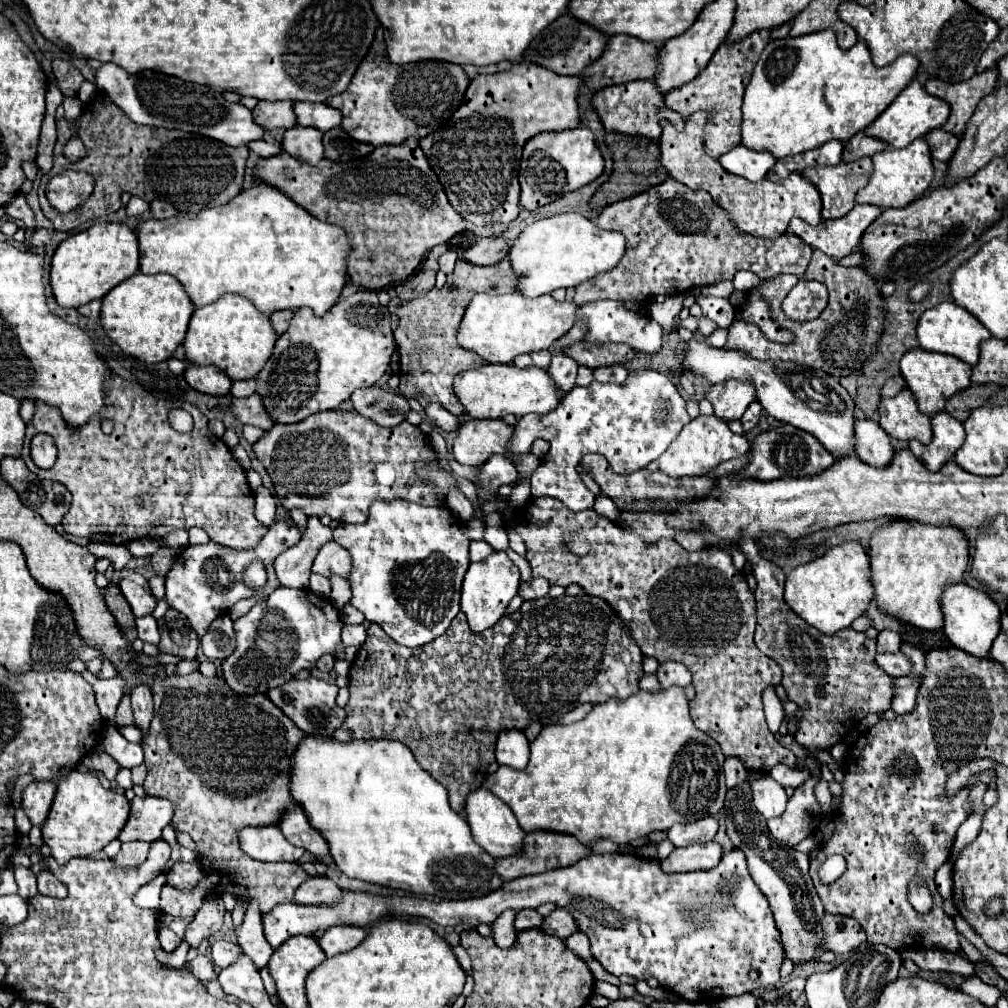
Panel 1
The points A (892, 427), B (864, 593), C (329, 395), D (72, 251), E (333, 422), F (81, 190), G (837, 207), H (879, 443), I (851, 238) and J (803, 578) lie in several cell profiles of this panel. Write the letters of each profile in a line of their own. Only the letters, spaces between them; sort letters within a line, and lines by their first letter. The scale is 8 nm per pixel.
A
B J
C
D
E
F
G
H
I

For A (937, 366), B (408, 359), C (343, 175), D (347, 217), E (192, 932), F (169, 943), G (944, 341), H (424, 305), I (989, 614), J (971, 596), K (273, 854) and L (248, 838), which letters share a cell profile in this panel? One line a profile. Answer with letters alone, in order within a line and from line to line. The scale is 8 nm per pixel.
A
B H
C D
E
F
G
I J
K L

